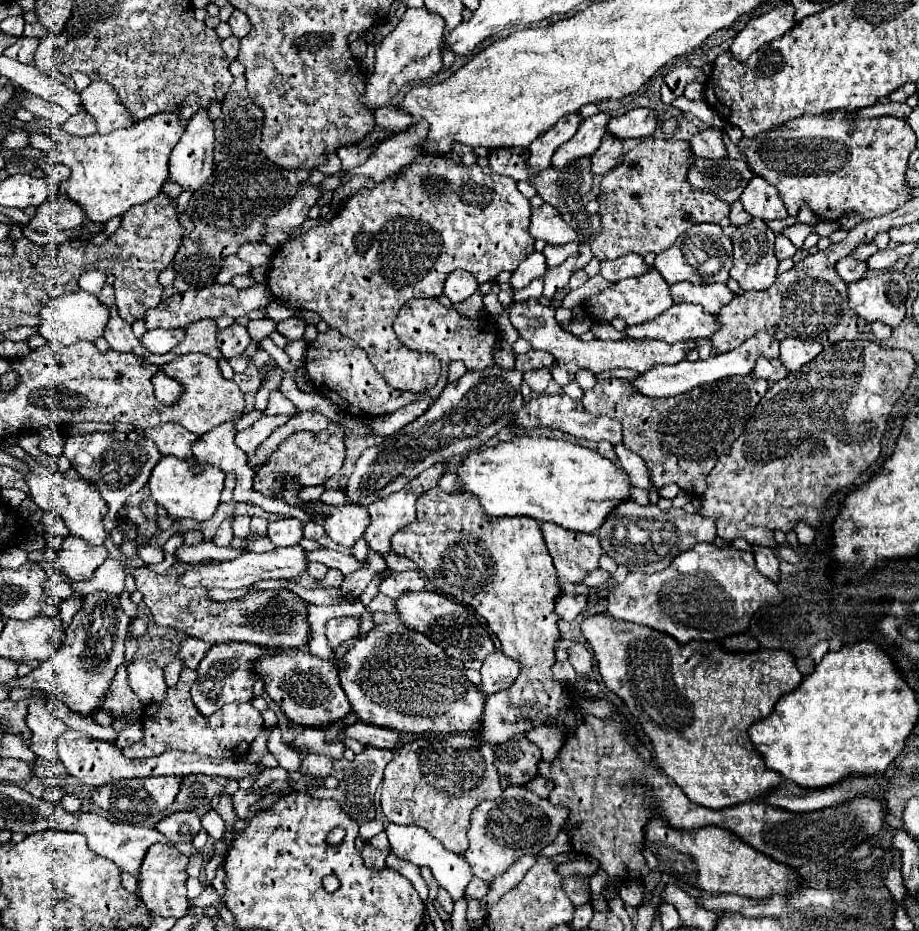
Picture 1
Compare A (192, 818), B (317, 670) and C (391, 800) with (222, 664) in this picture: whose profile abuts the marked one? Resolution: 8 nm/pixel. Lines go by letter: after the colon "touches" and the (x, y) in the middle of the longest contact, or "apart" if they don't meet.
A: apart
B: touches (258, 659)
C: apart

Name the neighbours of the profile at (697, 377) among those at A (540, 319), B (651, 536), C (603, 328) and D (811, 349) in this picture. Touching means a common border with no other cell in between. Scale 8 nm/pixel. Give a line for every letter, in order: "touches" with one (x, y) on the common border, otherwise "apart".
A: touches (662, 364)
B: apart
C: apart
D: touches (779, 349)

